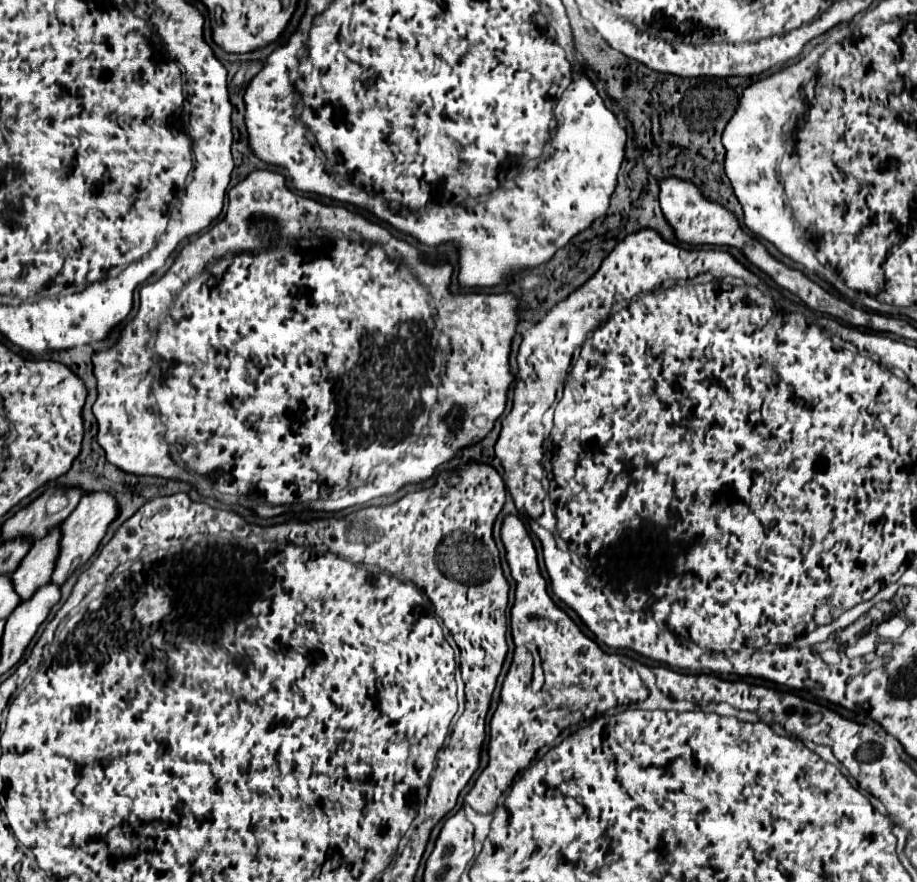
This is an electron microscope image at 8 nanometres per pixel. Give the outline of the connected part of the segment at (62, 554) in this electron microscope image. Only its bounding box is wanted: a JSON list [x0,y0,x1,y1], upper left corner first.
[51,495,117,585]

